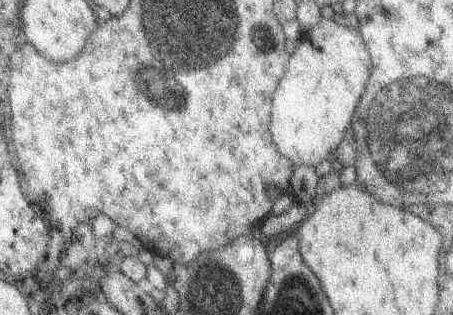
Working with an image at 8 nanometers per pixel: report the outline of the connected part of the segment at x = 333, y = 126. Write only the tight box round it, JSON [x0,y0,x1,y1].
[270,17,372,167]

